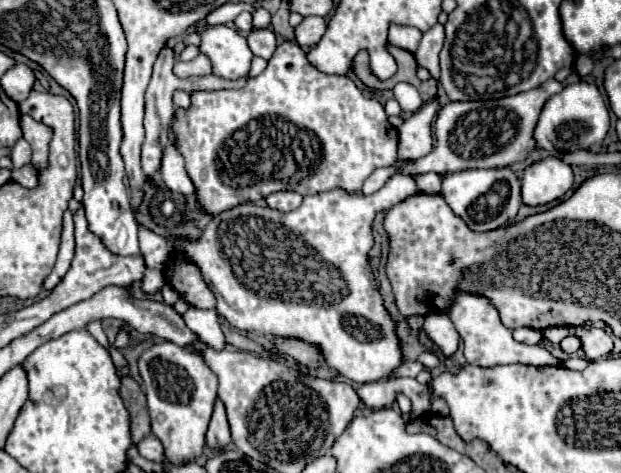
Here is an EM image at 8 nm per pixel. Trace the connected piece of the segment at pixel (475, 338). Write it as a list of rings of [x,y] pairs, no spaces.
[[[456,292],[452,304],[444,310],[452,320],[458,334],[464,338],[464,358],[472,366],[492,368],[500,364],[532,364],[532,366],[558,366],[560,360],[554,358],[548,350],[540,346],[526,346],[512,338],[512,332],[500,322],[500,314],[492,308],[492,302],[486,296],[476,296],[470,292]]]

